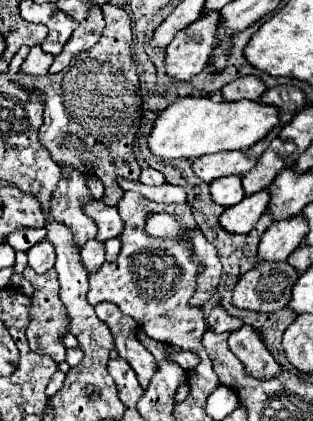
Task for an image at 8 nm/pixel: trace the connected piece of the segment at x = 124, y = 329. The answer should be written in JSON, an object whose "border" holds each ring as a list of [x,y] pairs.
{"border":[[[113,303],[95,305],[95,313],[111,329],[111,333],[115,337],[115,347],[119,351],[119,357],[123,357],[133,367],[141,387],[147,389],[149,379],[153,377],[153,371],[157,371],[157,361],[137,341],[137,323],[131,317],[123,315]]]}

